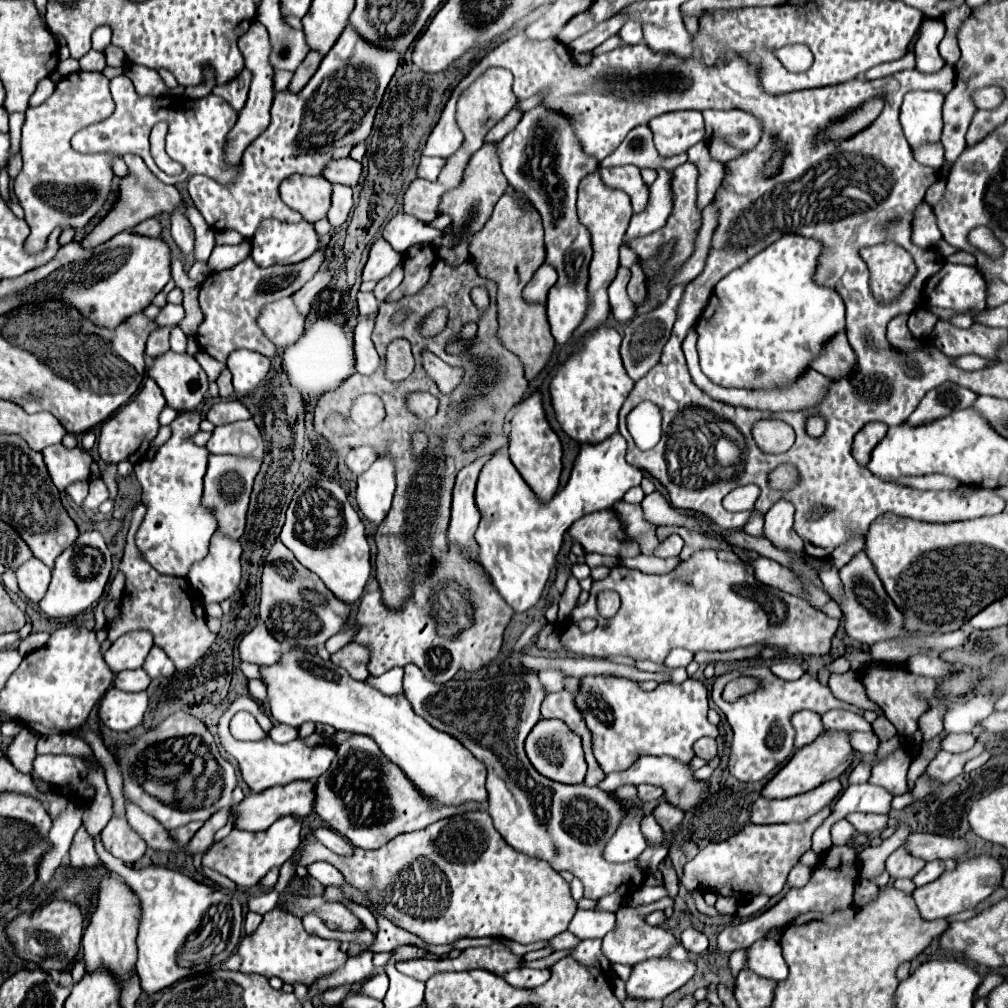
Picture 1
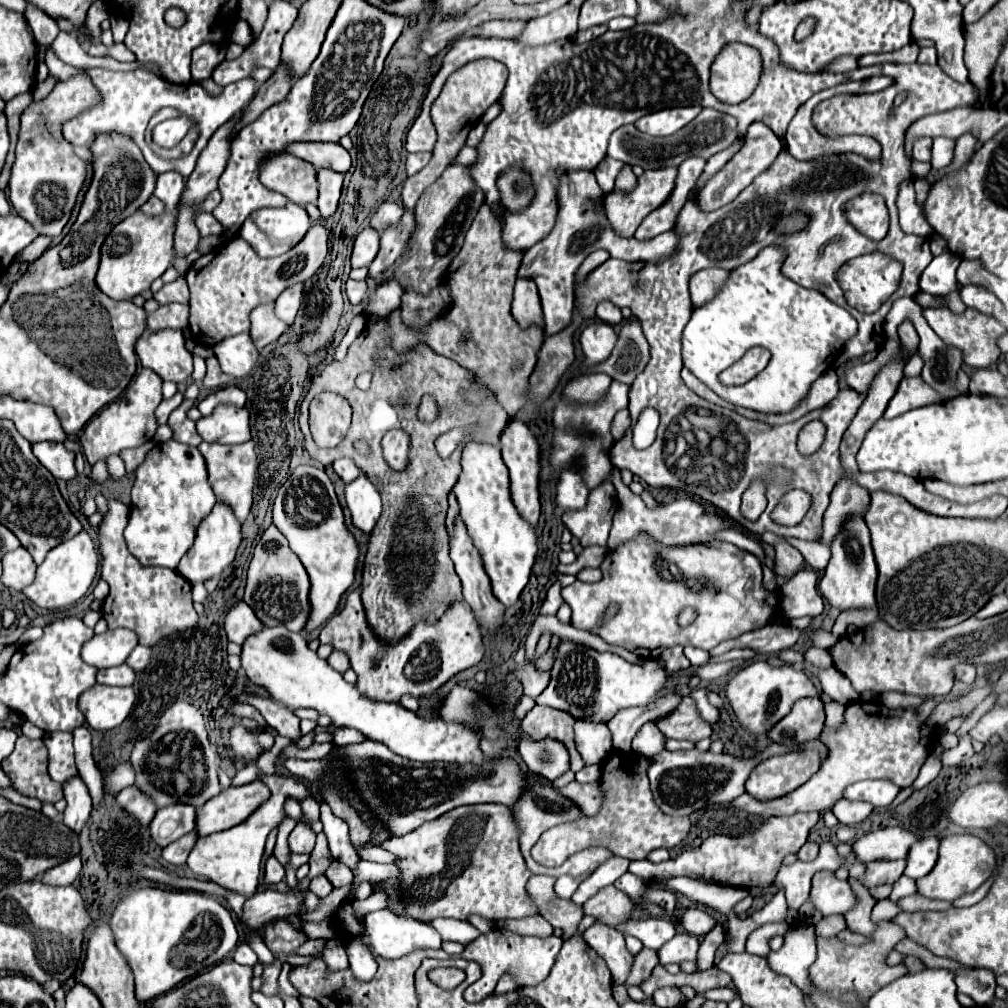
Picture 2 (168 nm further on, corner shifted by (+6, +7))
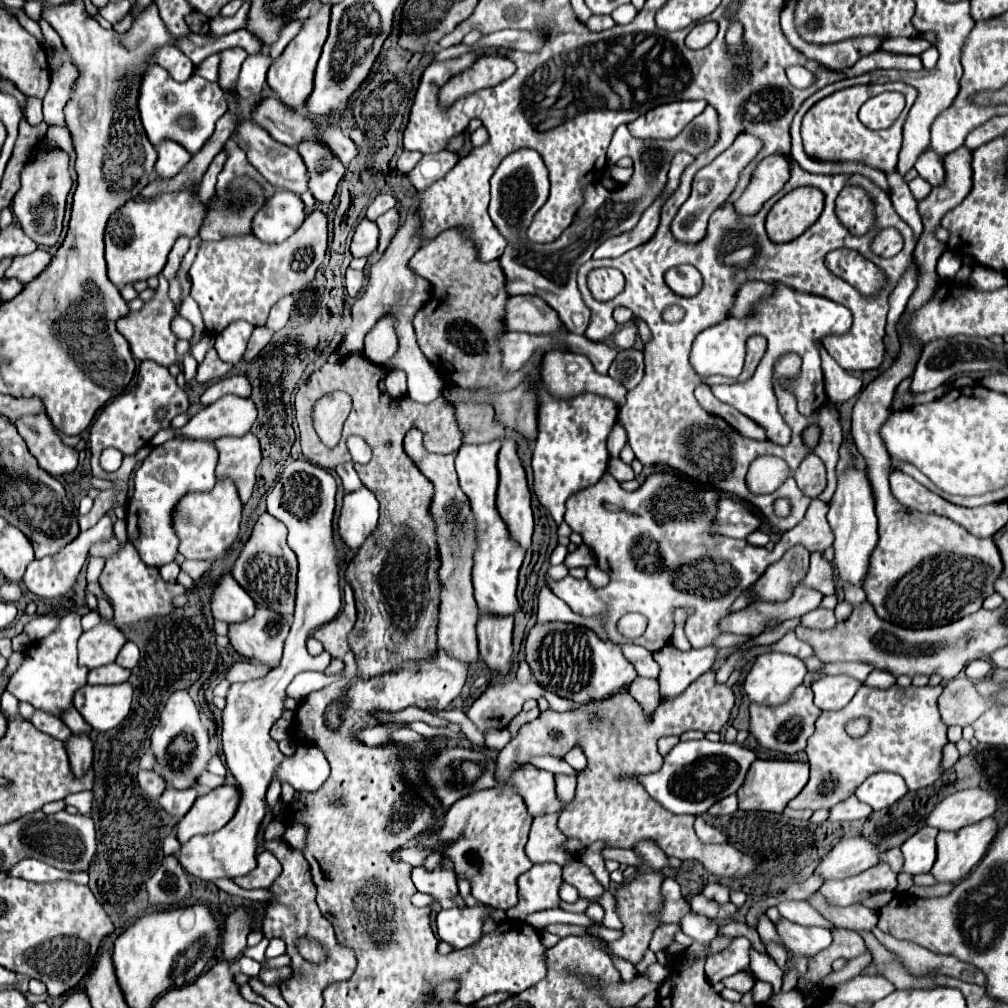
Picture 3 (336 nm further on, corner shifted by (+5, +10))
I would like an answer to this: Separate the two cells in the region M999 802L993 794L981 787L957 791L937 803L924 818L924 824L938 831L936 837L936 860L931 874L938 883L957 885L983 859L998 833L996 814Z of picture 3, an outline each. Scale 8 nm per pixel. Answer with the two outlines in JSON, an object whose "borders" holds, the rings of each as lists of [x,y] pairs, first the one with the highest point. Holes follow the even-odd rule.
{"borders":[[[[981,787],[957,791],[937,803],[924,818],[924,824],[937,831],[953,832],[996,816],[999,802]]],[[[989,816],[980,822],[964,826],[957,831],[938,831],[938,836],[936,837],[936,860],[930,870],[938,883],[957,885],[960,880],[963,880],[964,877],[971,873],[971,870],[983,859],[995,839],[999,829],[998,822],[999,818],[997,816]]]]}

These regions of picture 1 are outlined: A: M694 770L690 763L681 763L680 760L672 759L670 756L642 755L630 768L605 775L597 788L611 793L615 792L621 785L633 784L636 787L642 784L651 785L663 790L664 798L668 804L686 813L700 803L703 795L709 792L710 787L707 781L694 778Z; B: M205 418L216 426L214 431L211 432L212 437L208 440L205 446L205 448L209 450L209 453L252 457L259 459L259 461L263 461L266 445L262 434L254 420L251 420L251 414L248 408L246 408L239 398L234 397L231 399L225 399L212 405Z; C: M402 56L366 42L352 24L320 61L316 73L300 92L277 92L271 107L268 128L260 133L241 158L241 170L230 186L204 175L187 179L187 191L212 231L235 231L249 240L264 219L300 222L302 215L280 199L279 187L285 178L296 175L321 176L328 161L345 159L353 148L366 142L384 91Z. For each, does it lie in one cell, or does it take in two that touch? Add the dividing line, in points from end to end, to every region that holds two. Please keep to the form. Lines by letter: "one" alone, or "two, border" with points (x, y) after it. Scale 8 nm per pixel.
A: one
B: two, border (250, 419), (239, 419), (216, 426)
C: one

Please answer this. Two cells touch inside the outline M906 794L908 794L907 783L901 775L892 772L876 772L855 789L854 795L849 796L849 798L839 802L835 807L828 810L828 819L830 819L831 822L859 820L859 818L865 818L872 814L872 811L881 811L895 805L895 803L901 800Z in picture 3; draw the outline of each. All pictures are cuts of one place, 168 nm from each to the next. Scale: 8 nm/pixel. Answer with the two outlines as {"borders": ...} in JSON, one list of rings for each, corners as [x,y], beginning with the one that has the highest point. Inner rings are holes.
{"borders":[[[[876,772],[855,789],[854,796],[871,806],[872,811],[881,811],[895,805],[908,794],[905,779],[892,772]]],[[[849,796],[828,810],[828,819],[831,822],[843,822],[843,820],[859,820],[872,814],[871,806],[860,802],[857,796]]]]}

